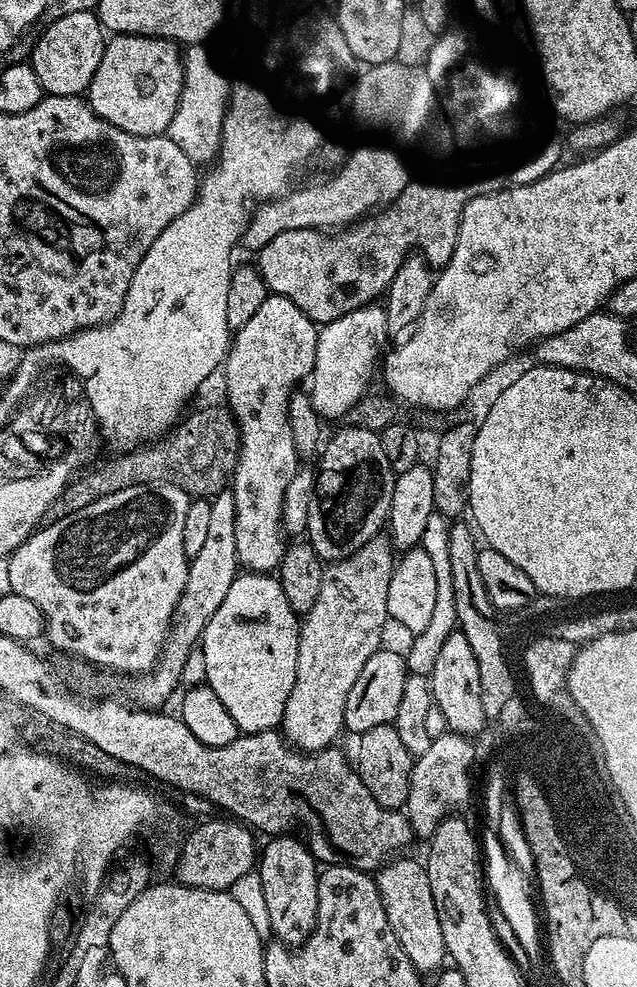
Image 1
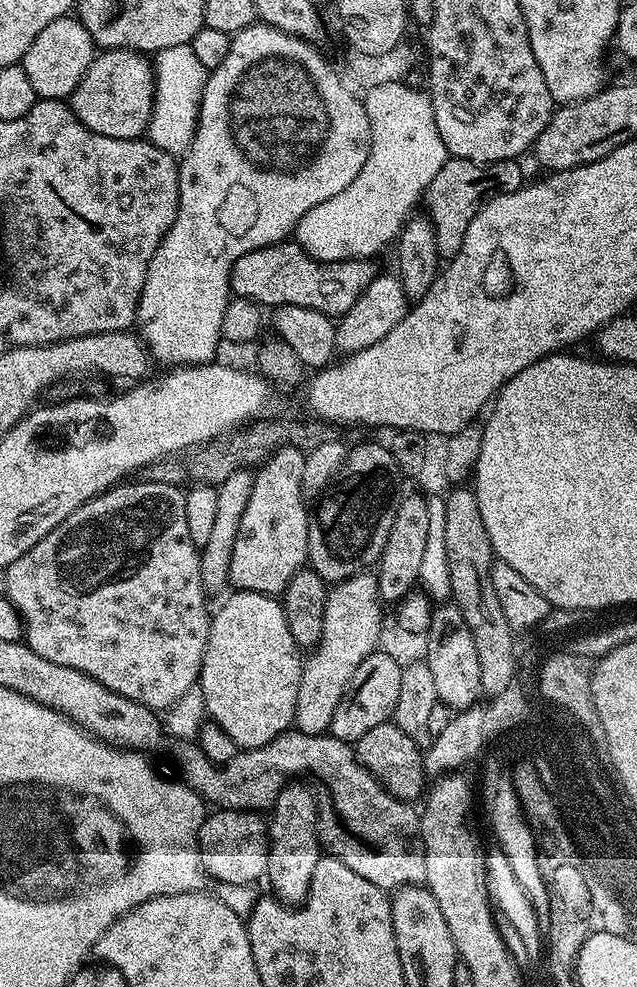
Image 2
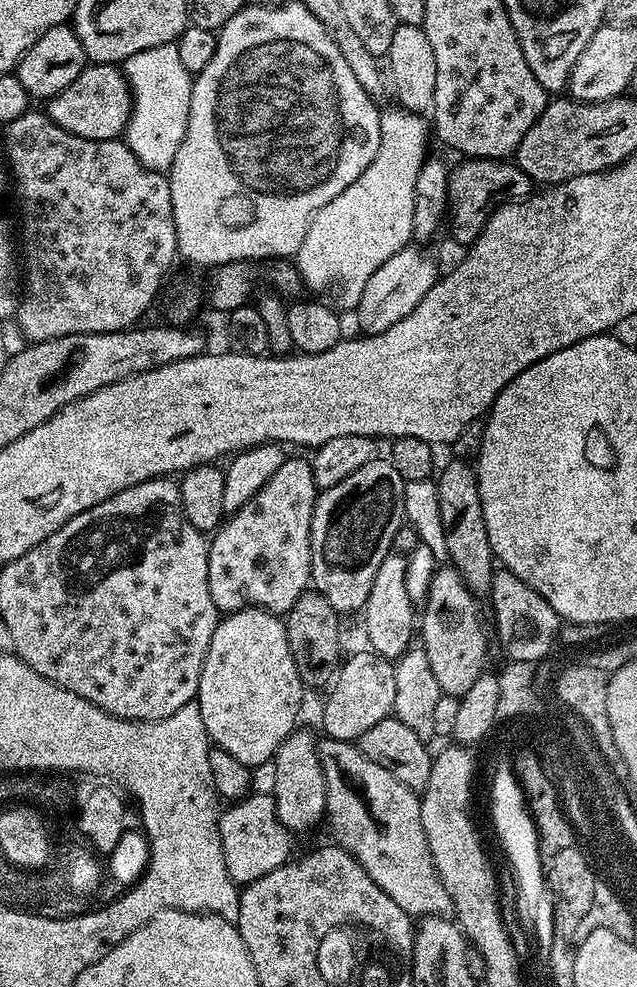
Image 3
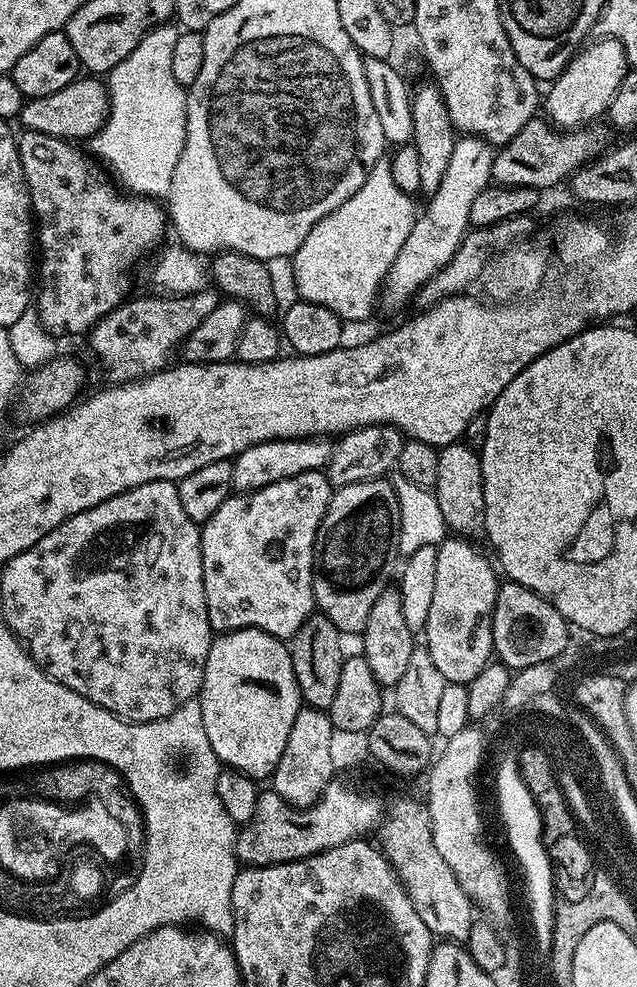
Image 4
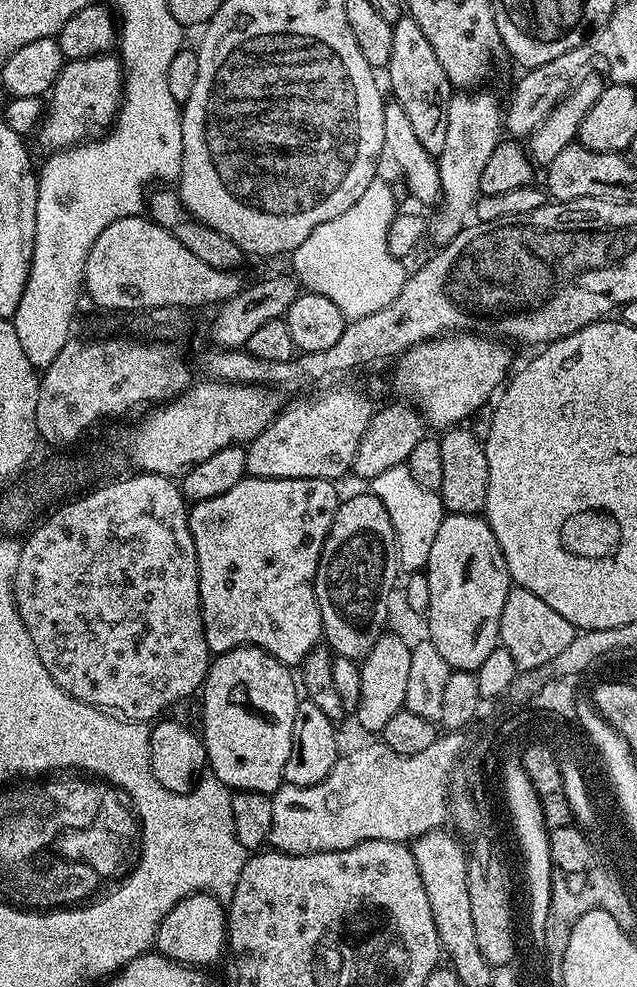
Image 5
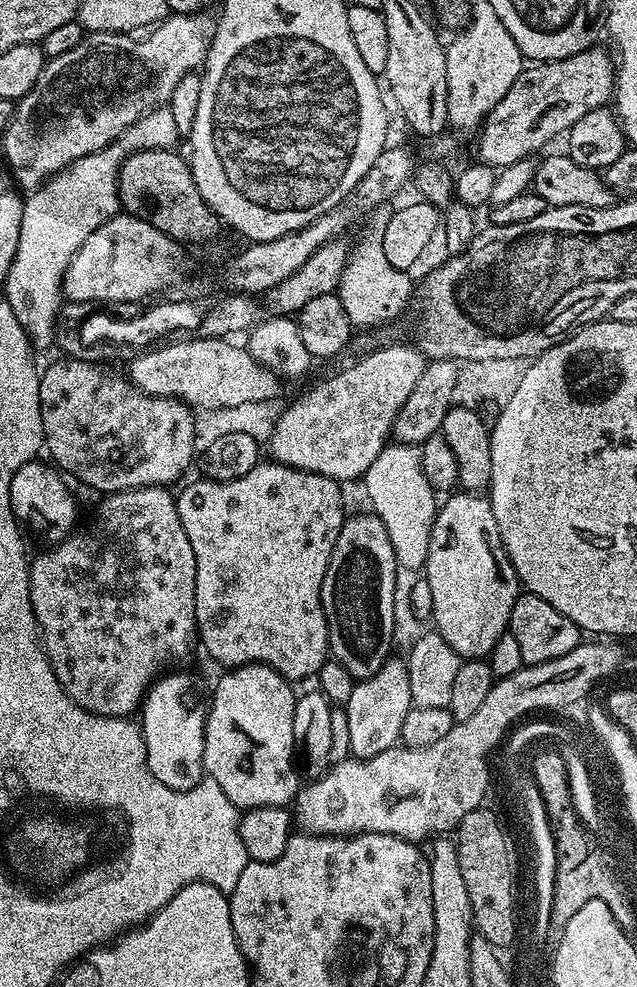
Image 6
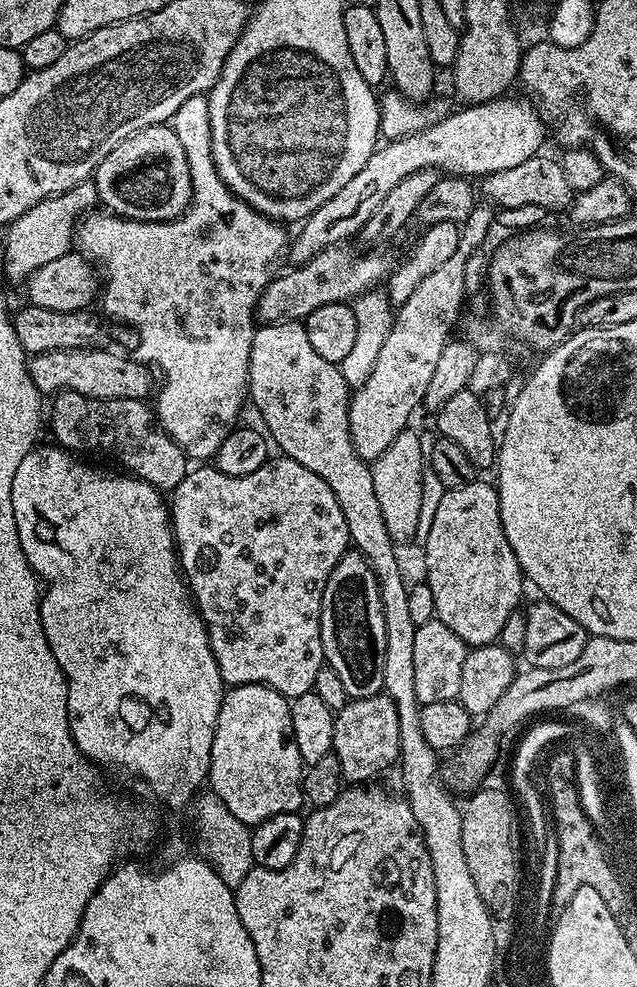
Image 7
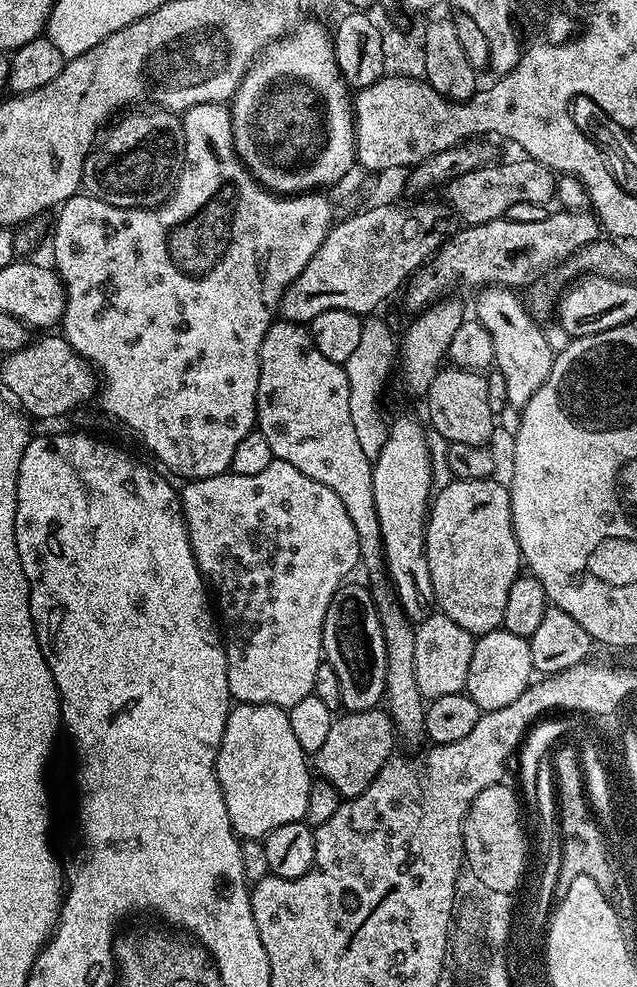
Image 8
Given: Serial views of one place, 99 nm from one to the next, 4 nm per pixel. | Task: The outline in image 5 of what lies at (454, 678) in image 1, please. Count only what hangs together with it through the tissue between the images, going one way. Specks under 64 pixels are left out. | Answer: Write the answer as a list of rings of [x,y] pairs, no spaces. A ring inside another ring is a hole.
[[[453,512],[445,515],[442,526],[438,526],[438,535],[430,546],[426,575],[430,582],[430,602],[426,613],[427,639],[434,642],[438,654],[446,658],[453,670],[475,672],[499,645],[502,606],[506,606],[506,594],[514,587],[506,566],[506,558],[498,546],[498,538],[494,538],[494,530],[490,530],[487,519],[480,514],[471,516]]]

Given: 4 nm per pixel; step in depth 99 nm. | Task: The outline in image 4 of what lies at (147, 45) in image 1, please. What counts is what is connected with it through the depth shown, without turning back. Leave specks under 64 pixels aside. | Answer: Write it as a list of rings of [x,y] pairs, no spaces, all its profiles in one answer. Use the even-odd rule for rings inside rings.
[[[88,74],[70,82],[70,86],[54,94],[46,94],[42,98],[25,99],[18,117],[18,124],[21,124],[19,127],[26,132],[50,134],[54,138],[62,138],[69,142],[84,142],[99,132],[108,120],[109,111],[110,101],[105,81]]]

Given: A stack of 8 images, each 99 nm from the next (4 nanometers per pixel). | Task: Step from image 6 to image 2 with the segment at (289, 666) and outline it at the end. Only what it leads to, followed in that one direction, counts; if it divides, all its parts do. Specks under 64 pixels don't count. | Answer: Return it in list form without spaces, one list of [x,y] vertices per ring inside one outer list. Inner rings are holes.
[[[277,448],[254,472],[250,502],[242,513],[242,526],[234,538],[234,554],[230,554],[228,583],[241,592],[261,592],[279,597],[308,559],[308,522],[310,508],[302,490],[305,453],[297,448]]]

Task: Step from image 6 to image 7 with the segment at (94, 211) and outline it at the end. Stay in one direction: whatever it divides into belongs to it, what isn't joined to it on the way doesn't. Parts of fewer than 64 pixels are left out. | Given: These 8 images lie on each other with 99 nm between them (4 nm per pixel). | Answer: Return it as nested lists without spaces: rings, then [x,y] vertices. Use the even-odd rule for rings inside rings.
[[[85,182],[66,190],[61,196],[52,196],[38,202],[38,206],[26,210],[26,214],[19,216],[6,228],[8,241],[4,244],[5,274],[12,280],[24,282],[42,266],[46,266],[46,262],[54,262],[54,258],[66,255],[74,244],[76,219],[83,212],[91,213],[91,208],[97,207],[97,204],[95,183]]]

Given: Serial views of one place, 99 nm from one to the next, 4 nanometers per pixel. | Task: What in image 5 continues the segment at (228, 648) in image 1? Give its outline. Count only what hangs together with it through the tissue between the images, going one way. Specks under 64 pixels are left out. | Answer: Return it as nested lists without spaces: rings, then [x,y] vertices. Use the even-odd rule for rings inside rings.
[[[245,646],[219,653],[209,663],[208,677],[202,685],[204,696],[204,754],[211,775],[237,792],[271,794],[284,783],[286,758],[290,758],[292,738],[296,734],[294,710],[298,703],[298,684],[289,665],[278,662],[269,652]]]

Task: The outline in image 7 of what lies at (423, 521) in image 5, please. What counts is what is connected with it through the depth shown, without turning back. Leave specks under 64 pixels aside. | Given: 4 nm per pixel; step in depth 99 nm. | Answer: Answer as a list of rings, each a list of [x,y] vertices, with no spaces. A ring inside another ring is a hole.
[[[405,430],[394,438],[394,442],[371,465],[374,478],[374,494],[378,494],[378,506],[382,506],[382,522],[386,522],[386,530],[390,538],[403,546],[420,528],[420,515],[424,512],[424,472],[426,476],[426,444],[412,430]]]

